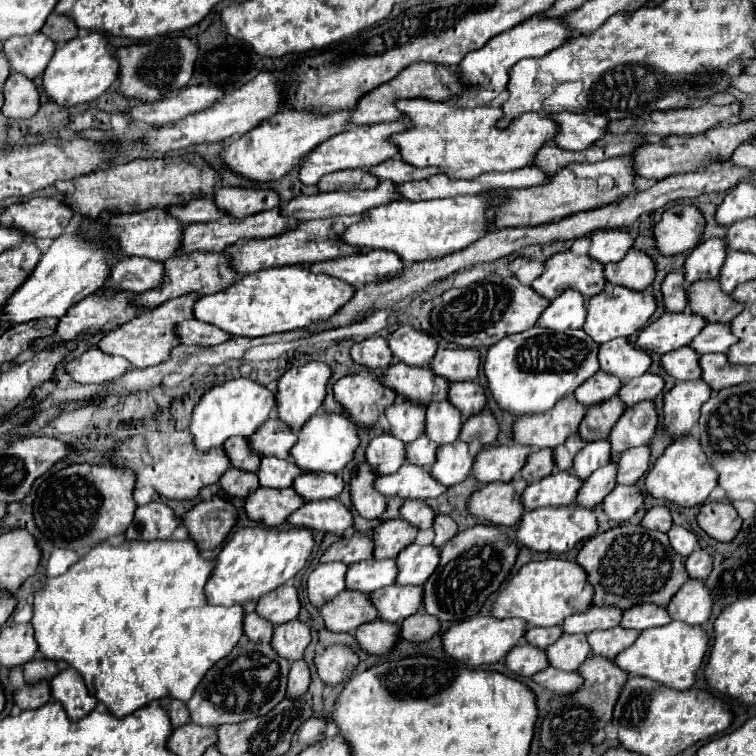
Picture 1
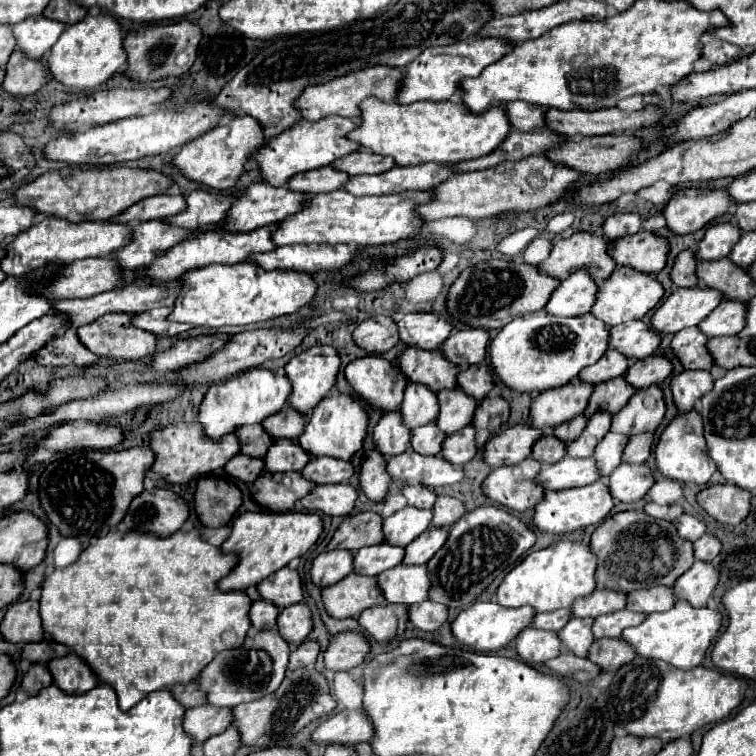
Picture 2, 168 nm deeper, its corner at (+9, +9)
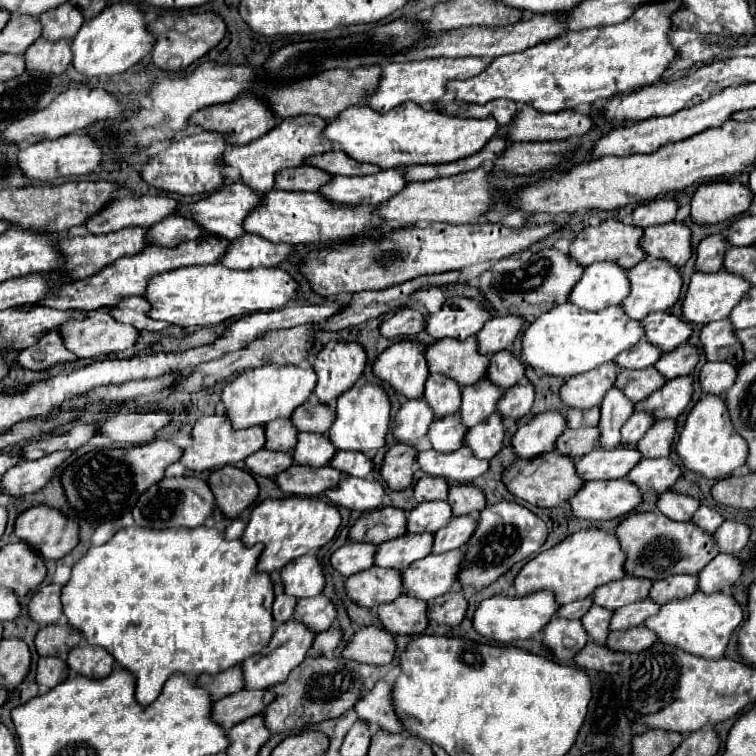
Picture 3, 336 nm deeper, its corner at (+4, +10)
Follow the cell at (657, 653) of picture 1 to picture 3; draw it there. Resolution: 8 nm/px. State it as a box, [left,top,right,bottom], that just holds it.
[643,591,743,659]

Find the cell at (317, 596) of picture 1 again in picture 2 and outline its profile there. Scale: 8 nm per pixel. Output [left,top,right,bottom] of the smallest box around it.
[312,550,354,586]

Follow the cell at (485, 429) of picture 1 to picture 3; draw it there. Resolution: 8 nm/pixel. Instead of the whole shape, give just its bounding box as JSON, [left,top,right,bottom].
[497,381,533,419]

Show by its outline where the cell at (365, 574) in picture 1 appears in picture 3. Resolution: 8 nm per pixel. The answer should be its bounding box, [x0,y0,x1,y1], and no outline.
[375,533,431,569]

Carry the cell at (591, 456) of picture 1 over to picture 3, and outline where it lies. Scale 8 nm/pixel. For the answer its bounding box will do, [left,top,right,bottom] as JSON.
[597,389,633,449]

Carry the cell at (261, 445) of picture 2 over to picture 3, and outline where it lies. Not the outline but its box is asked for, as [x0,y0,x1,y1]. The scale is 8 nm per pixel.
[265,419,297,451]

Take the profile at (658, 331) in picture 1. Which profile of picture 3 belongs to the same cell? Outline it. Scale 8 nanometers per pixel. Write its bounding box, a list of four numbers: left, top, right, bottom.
[681,271,749,325]

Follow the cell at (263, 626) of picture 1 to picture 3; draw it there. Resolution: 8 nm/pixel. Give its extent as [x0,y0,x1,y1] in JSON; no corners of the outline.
[273,593,297,625]

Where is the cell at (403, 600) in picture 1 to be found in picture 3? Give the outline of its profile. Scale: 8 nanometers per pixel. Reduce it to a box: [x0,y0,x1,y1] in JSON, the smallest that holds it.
[401,549,459,601]

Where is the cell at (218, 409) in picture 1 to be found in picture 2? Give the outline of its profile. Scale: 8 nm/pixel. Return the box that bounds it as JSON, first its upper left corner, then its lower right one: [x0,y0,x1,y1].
[198,368,290,438]

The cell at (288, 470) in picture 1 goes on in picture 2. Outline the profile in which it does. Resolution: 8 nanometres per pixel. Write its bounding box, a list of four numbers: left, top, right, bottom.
[264,438,310,472]

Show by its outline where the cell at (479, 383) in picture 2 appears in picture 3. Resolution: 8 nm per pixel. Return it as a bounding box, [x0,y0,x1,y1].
[485,351,525,389]

